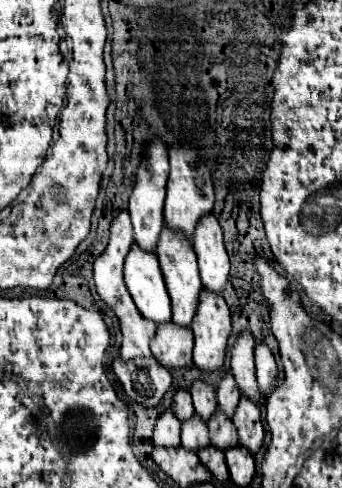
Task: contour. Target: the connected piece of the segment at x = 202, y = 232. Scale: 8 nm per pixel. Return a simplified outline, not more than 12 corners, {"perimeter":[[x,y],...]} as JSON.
{"perimeter":[[208,213],[192,235],[202,285],[222,293],[230,261],[222,229]]}

